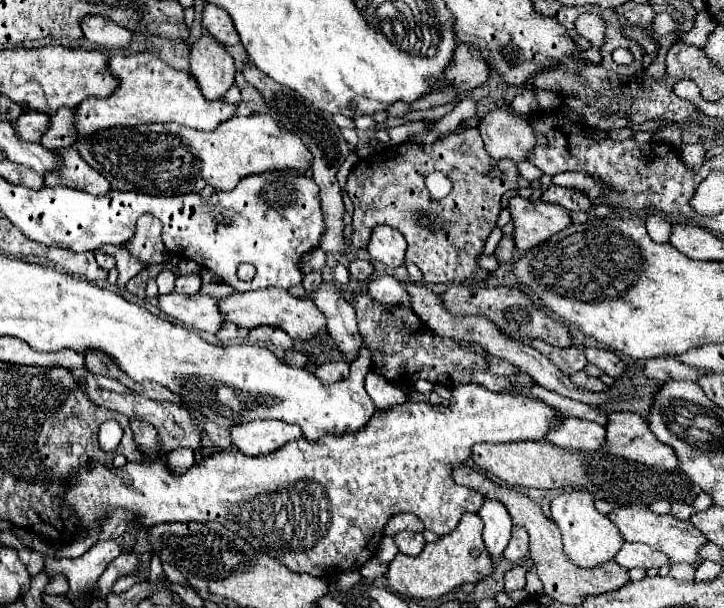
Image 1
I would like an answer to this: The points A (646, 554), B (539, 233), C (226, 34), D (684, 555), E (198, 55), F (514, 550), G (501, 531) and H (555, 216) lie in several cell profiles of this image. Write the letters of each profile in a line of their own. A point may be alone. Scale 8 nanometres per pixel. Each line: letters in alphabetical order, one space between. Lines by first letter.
A
B H
C
D
E
F
G

